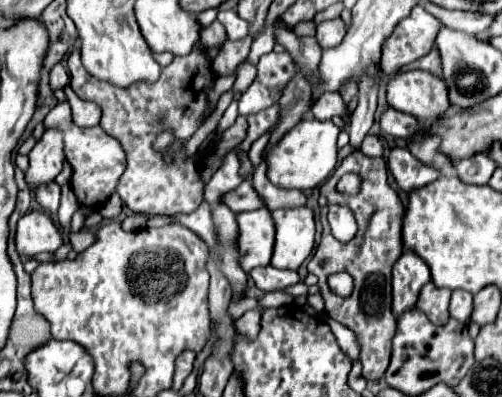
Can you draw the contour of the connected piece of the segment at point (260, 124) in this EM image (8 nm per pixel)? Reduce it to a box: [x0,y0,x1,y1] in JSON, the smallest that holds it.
[237,108,281,146]

